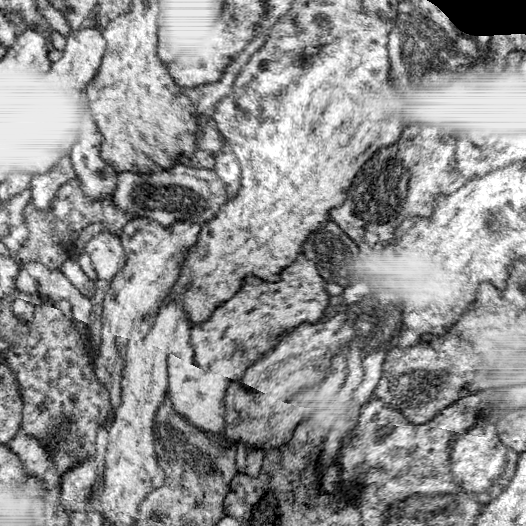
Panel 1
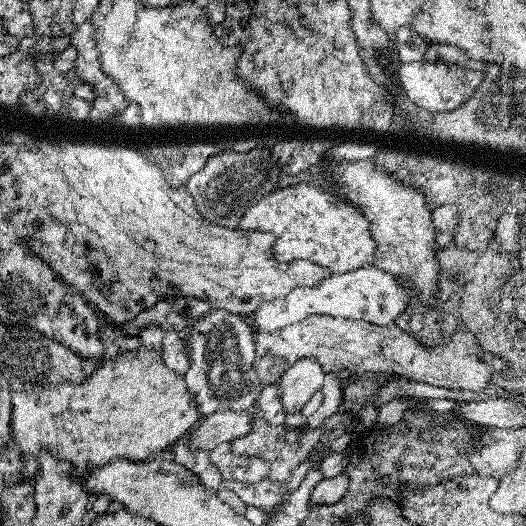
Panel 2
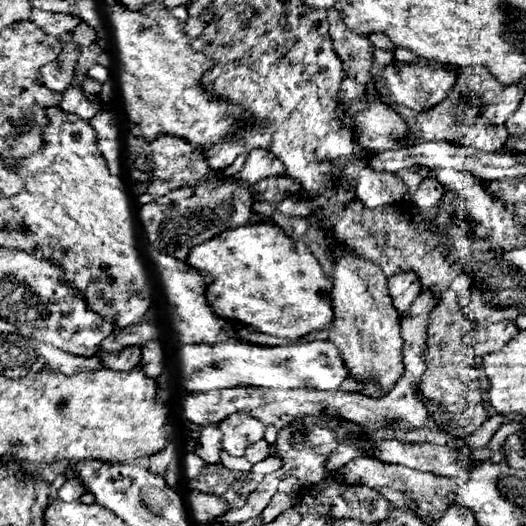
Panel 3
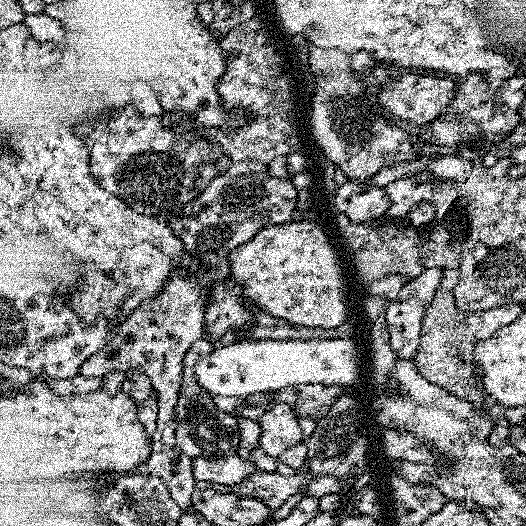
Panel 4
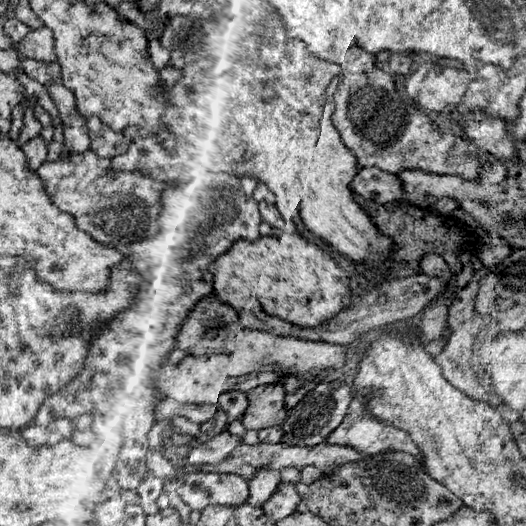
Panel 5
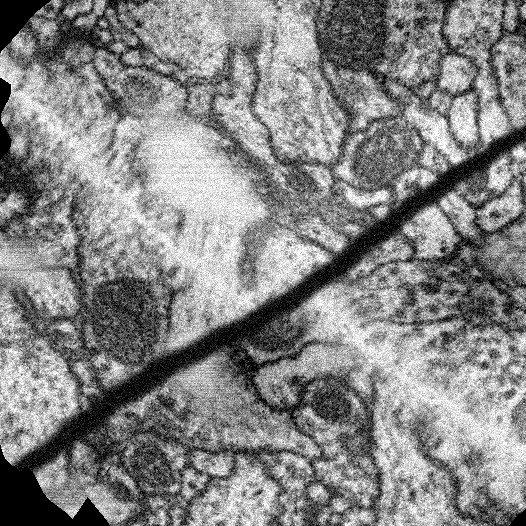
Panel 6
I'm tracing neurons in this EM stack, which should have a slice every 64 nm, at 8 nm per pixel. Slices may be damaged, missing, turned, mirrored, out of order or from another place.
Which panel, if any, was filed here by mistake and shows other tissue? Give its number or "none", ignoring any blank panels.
none

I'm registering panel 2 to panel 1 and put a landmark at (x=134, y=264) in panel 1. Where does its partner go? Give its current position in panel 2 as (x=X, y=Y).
(x=302, y=356)

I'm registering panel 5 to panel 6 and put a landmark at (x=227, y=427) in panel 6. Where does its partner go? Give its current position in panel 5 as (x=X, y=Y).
(x=180, y=125)

